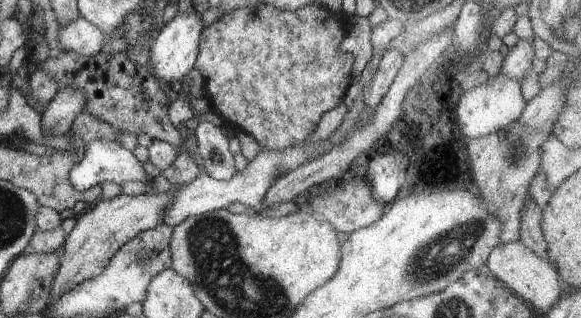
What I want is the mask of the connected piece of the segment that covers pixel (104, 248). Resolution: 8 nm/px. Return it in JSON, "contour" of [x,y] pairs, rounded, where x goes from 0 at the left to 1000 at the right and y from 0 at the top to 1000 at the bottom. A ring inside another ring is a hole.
{"contour":[[[210,607],[191,629],[172,629],[164,648],[134,676],[131,708],[114,739],[108,792],[102,805],[102,840],[88,881],[86,950],[98,947],[112,918],[138,890],[167,871],[217,761],[241,730],[263,720],[279,701],[293,632],[291,607],[274,613],[262,607],[232,619]]]}

